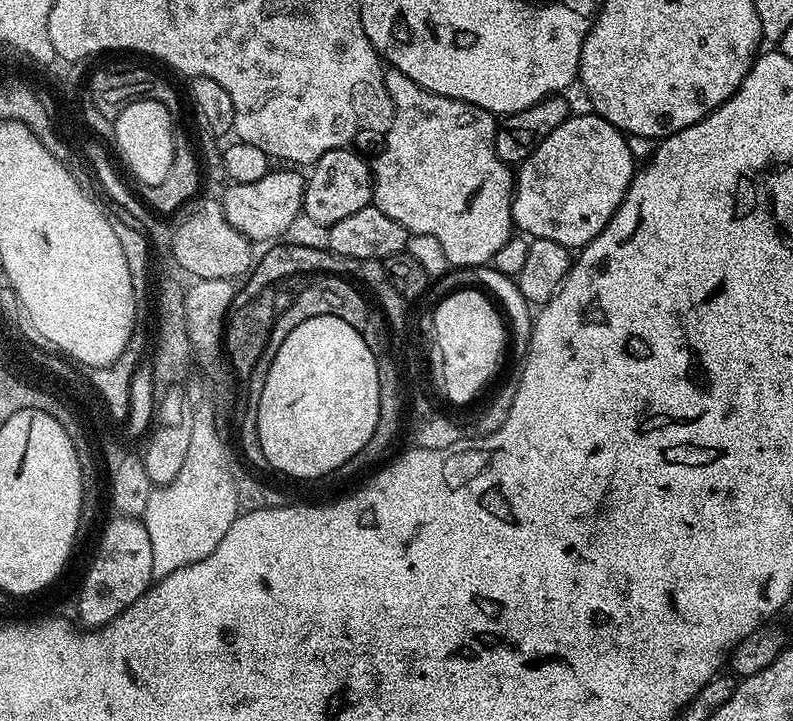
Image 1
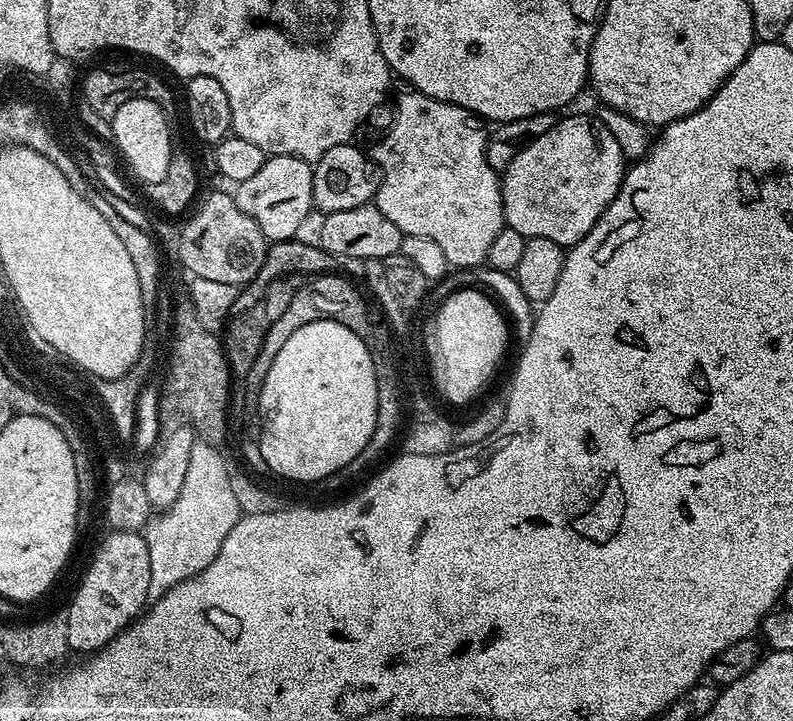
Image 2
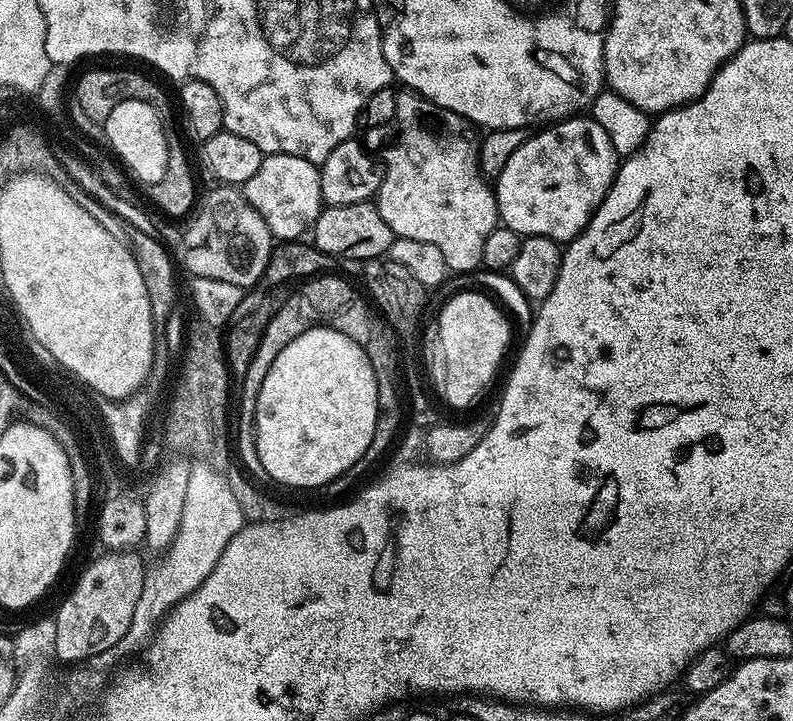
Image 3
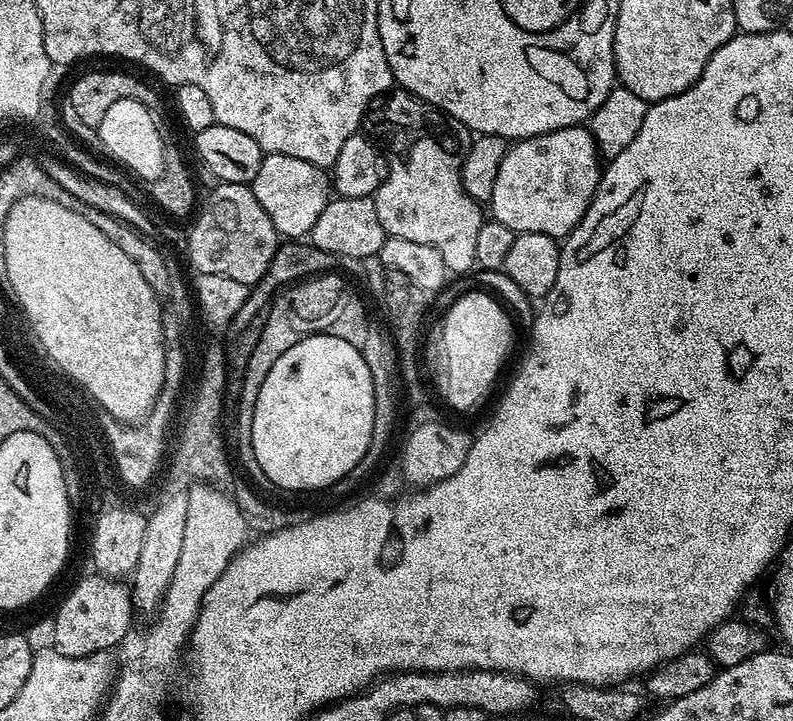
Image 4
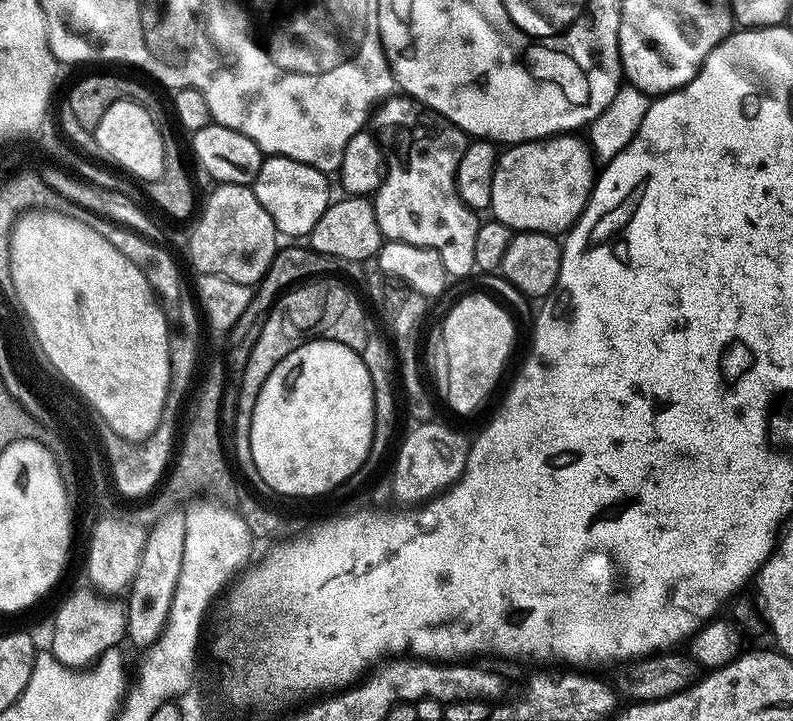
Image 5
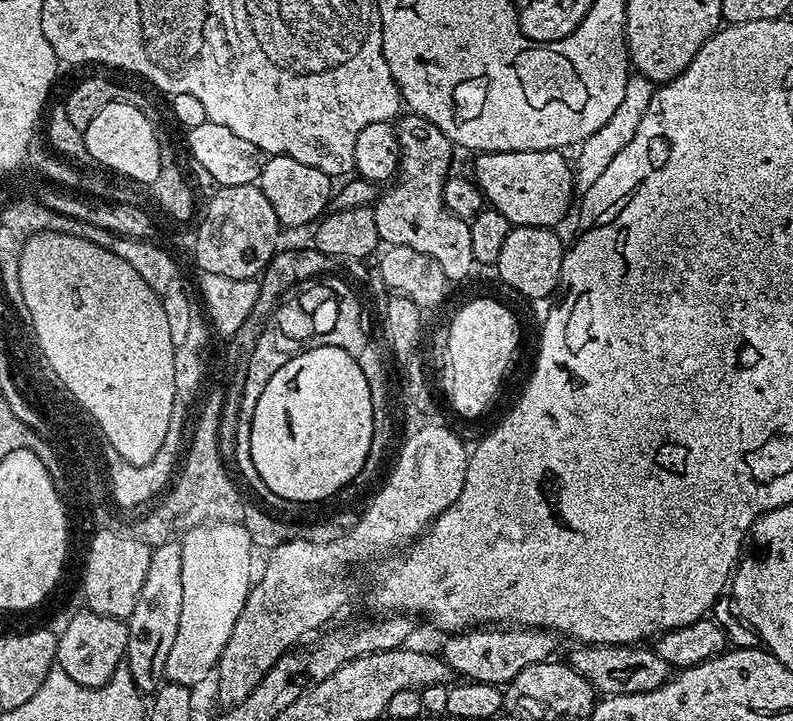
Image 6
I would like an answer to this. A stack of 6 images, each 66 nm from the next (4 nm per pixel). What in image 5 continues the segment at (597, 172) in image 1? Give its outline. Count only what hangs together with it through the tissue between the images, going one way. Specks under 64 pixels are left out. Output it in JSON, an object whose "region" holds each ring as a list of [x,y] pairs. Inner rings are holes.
{"region":[[[576,134],[513,144],[499,153],[492,170],[491,215],[517,232],[544,232],[559,237],[584,213],[594,183],[591,148]]]}

